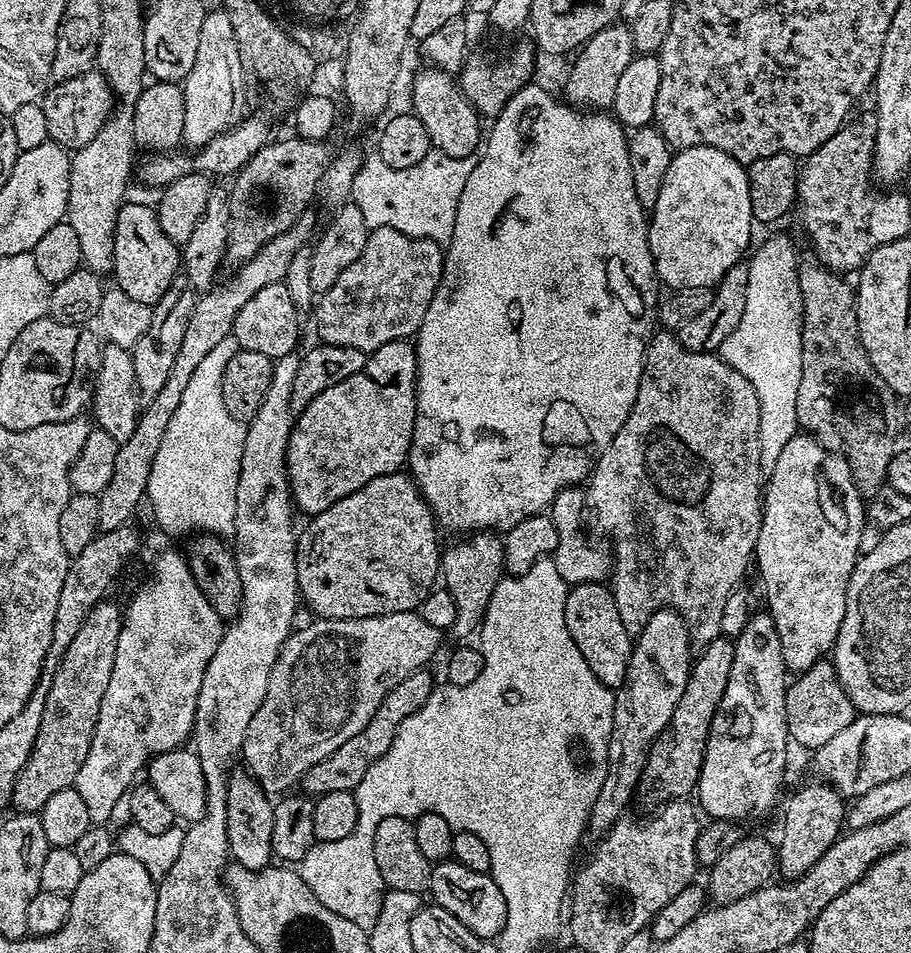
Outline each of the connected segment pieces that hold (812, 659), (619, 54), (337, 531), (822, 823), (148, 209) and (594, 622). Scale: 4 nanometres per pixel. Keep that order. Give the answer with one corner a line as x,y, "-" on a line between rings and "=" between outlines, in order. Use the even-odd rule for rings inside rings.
811,434
792,436
782,454
778,454
778,462
774,462
767,473
754,564
760,567
760,576
768,591
766,608
776,623
784,666
789,673
799,674
814,666
825,654
831,653
838,638
838,630
846,614
850,574
862,555
860,531
864,525
865,507
860,489
856,487
852,471
843,456
823,448
=
623,22
607,24
575,53
576,61
564,80
563,99
581,110
611,109
618,87
618,77
622,70
626,70
626,66
630,66
633,55
631,27
=
389,474
374,478
370,482
366,482
366,486
354,490
354,494
346,494
346,498
334,502
334,506
315,513
309,520
312,521
304,529
299,529
296,537
296,586
299,599
303,603
305,600
308,603
309,610
316,612
312,614
317,617
326,620
353,620
354,618
385,616
395,612
411,612
421,607
425,596
433,590
437,583
438,573
442,568
442,544
436,541
436,532
438,533
436,517
433,516
432,509
429,508
427,501
420,495
420,489
407,475
=
827,782
814,783
802,785
784,808
784,829
778,839
778,872
788,882
805,876
810,866
830,850
830,846
840,839
840,824
842,828
846,820
845,797
=
126,202
118,210
118,222
114,230
114,258
112,272
115,283
137,302
157,304
175,282
182,268
181,249
166,236
156,217
156,209
150,203
=
604,582
571,585
564,603
564,617
566,630
570,630
570,638
574,638
582,658
586,658
592,673
599,680
603,680
607,688
619,689
628,673
634,640
629,636
626,626
622,626
622,614
618,614
611,587

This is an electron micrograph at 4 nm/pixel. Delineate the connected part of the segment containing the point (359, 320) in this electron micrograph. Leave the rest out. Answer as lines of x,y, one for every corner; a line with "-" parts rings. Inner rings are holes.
393,228
371,229
368,234
368,241
366,242
366,250
362,250
362,254
357,260
350,262
350,266
346,266
346,270
342,270
341,276
338,277
338,282
334,282
334,286
330,286
330,290
319,293
318,299
315,301
315,304
317,303
316,332
320,335
319,339
326,344
357,348
365,352
365,354
371,354
377,352
382,346
386,346
386,342
408,340
409,338
415,337
417,330
422,326
422,318
426,314
426,310
430,306
430,302
438,290
440,279
444,277
444,254
445,249
434,240
416,240
415,237
407,236

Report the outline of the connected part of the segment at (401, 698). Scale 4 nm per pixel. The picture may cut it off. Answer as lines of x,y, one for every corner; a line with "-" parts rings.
428,670
415,672
410,674
410,678
406,678
406,682
398,682
398,686
394,686
394,690
390,690
390,694
386,694
382,706
374,714
374,718
370,718
370,722
366,722
363,730
354,734
354,738
342,742
342,746
338,746
338,750
334,750
334,754
322,758
322,762
310,766
310,770
306,770
306,774
298,782
299,787
304,787
305,789
301,789
312,798
325,796
334,790
352,792
358,786
358,782
362,782
362,778
366,778
366,770
370,770
370,766
374,766
374,762
378,762
378,758
382,758
382,754
386,754
386,750
390,750
390,742
394,740
394,734
400,723
421,708
426,702
426,698
432,693
433,687
434,681

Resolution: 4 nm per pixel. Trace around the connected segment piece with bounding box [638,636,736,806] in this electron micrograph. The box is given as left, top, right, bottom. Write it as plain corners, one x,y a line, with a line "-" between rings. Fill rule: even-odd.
719,636
714,642
703,645
701,652
704,653
695,657
686,690
682,690
682,698
678,698
678,706
674,706
670,722
666,722
662,734
658,734
648,751
638,787
638,800
642,803
663,806
671,800
682,800
695,793
712,719
722,702
722,694
726,694
730,666
734,666
735,649
736,645
729,637

